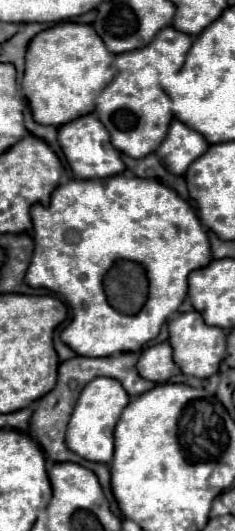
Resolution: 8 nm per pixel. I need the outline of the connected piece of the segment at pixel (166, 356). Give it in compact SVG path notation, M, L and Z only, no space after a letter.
M169 342L149 346L141 352L141 358L137 362L137 370L143 378L151 382L165 382L171 378L173 372L173 356Z

